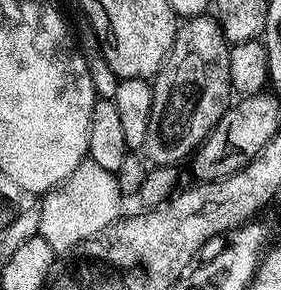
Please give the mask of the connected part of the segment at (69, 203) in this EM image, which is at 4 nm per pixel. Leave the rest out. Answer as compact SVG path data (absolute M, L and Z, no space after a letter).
M84 161L67 176L60 186L48 191L40 199L41 219L37 225L39 236L51 244L55 252L72 251L76 243L97 234L105 226L118 221L123 199L119 192L117 175L99 164Z

